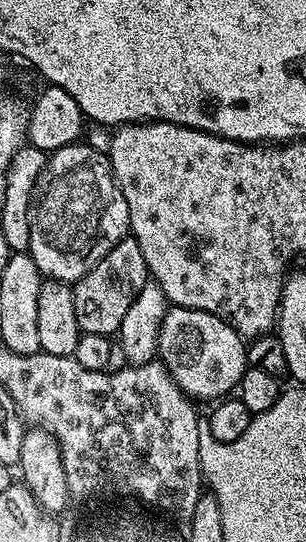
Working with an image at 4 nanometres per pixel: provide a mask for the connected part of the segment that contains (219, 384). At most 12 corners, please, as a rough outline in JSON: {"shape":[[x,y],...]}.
{"shape":[[174,305],[157,355],[192,401],[230,396],[245,340],[213,313]]}

